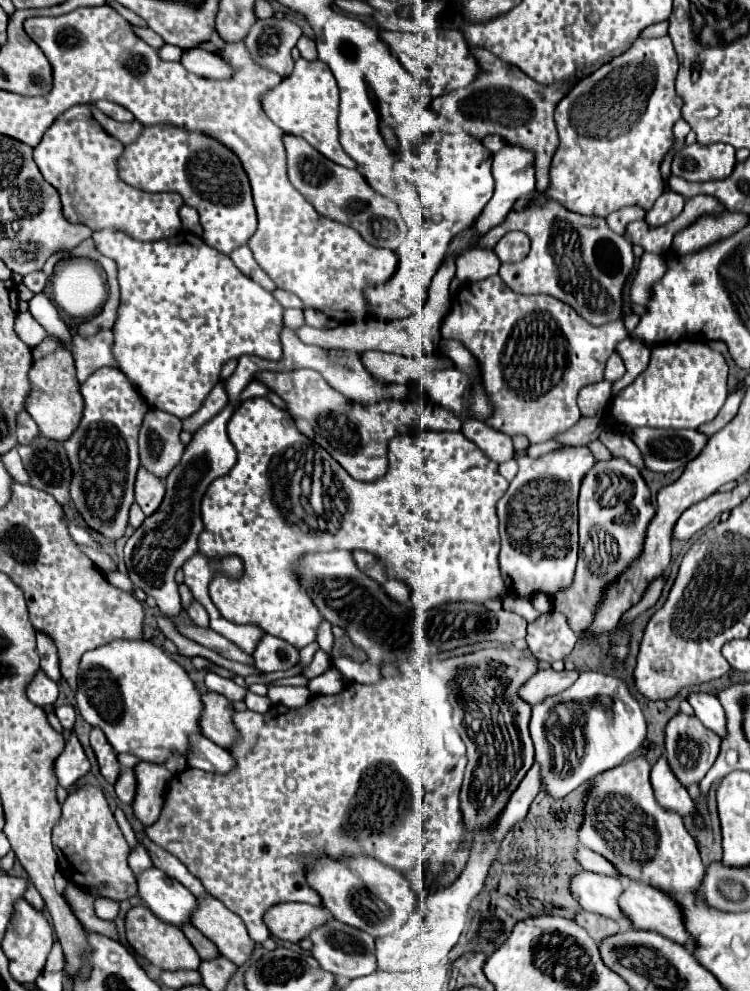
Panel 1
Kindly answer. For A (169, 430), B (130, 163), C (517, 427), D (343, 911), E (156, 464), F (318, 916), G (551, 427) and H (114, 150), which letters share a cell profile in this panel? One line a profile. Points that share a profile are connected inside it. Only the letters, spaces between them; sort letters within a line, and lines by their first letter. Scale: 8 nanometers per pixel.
A E
B
C G
D
F
H

